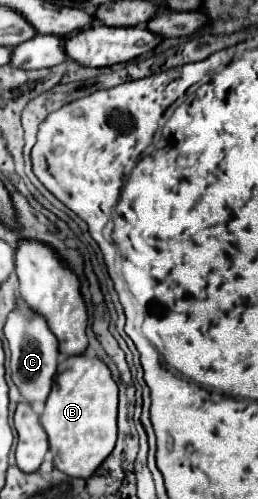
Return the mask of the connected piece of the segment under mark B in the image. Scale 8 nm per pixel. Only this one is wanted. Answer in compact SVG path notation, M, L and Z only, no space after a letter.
M72 356L58 364L54 388L46 400L40 424L48 434L54 466L66 476L90 478L110 456L116 444L116 412L118 412L118 386L110 376L108 366L94 358Z

